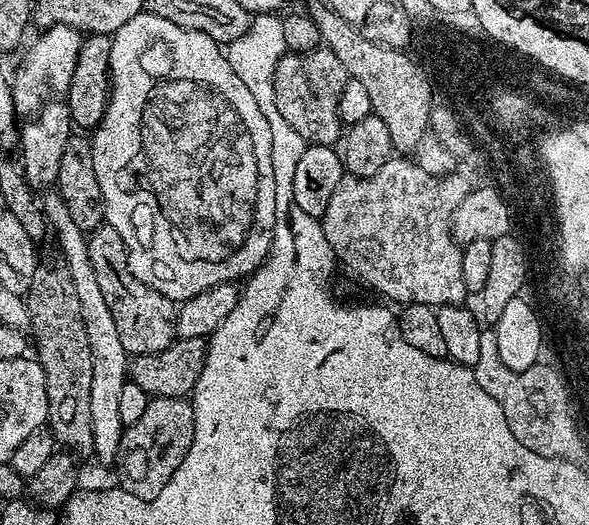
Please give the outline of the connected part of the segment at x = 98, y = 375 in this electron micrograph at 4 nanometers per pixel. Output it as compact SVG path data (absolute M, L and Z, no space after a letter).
M48 191L44 196L47 197L42 197L41 200L43 214L50 231L52 228L56 238L59 239L59 248L63 251L64 261L62 260L62 263L73 282L73 290L77 290L77 302L81 302L81 319L85 321L85 335L89 338L89 354L93 358L93 382L89 389L89 414L93 422L94 455L99 456L101 463L114 465L119 455L125 427L119 417L119 395L121 395L121 386L125 386L129 382L129 354L121 346L121 337L117 334L117 325L113 323L113 314L109 314L109 306L101 294L101 286L97 286L97 274L93 274L93 262L89 262L88 233L82 232L77 226L77 222L73 222L73 214L69 214L69 206L65 206L58 191Z

